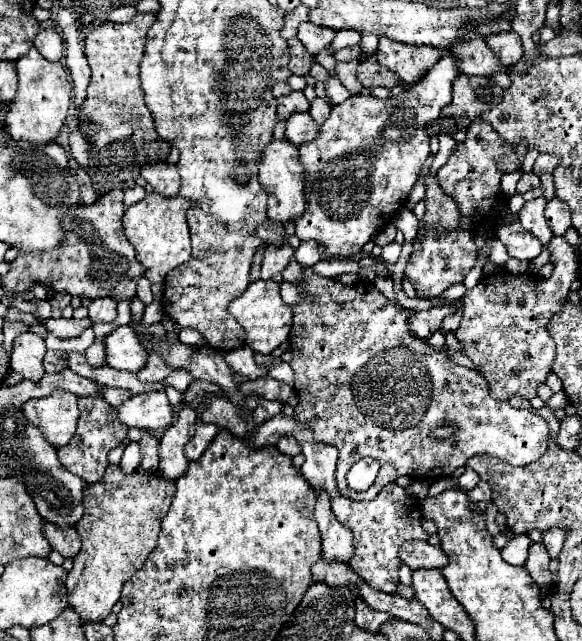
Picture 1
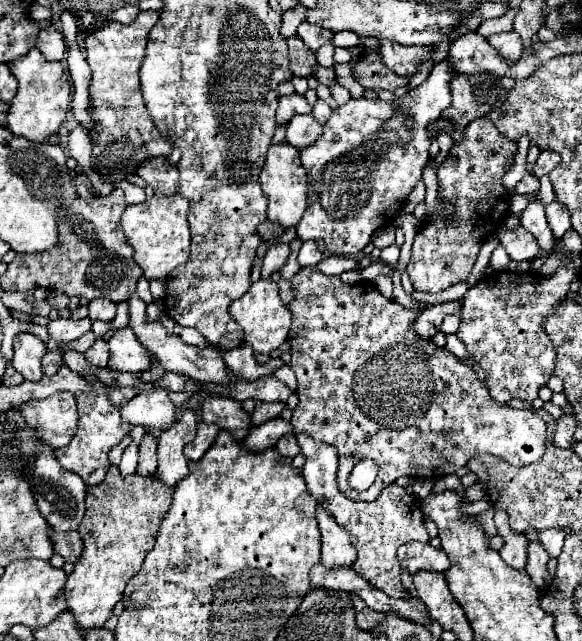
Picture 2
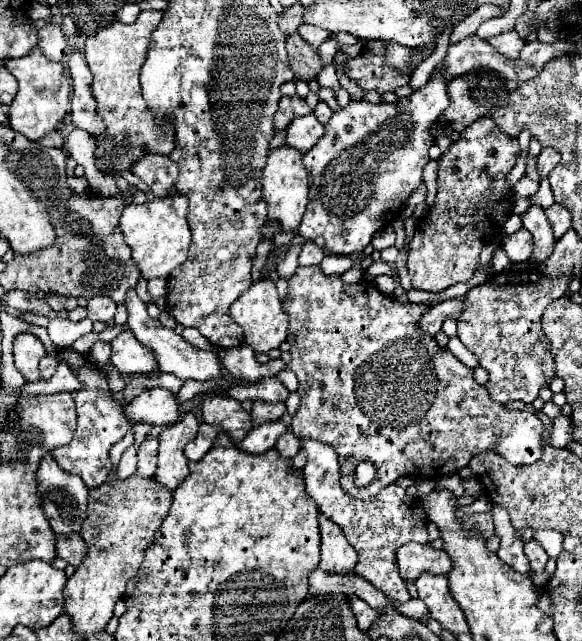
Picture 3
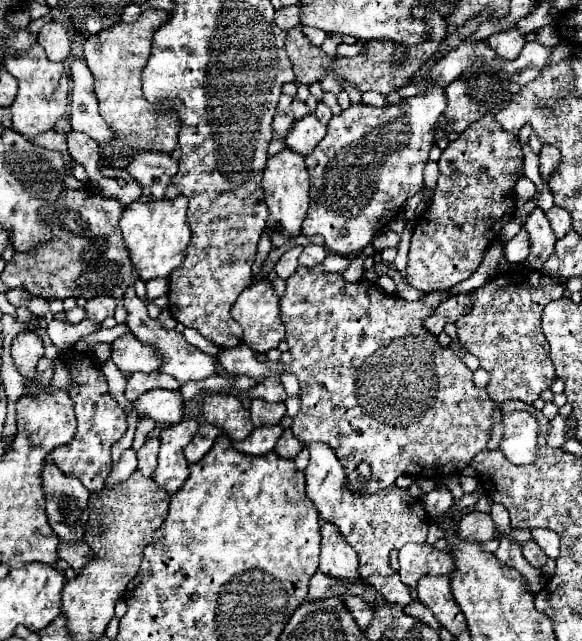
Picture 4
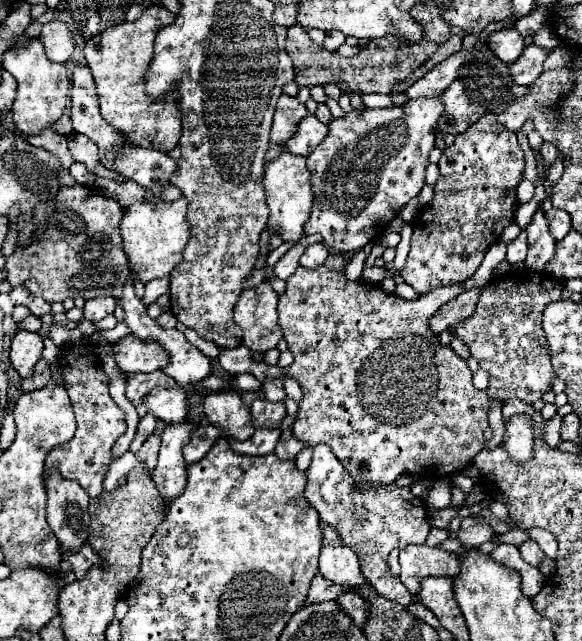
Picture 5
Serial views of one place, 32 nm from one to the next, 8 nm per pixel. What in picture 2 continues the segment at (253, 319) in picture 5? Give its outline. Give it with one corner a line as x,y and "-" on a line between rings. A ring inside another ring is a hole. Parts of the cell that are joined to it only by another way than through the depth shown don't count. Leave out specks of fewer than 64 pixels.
274,280
254,282
242,298
238,298
230,304
228,312
242,326
242,330
246,334
246,344
252,346
254,352
270,354
272,350
276,350
288,338
288,330
290,330
290,324
292,324
292,312
280,300
278,284

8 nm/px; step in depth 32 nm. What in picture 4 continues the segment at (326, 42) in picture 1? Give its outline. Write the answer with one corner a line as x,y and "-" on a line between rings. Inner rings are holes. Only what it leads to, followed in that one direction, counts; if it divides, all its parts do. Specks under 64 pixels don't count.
302,26
302,34
308,36
308,40
314,44
314,46
320,46
324,42
324,38
328,36
324,30
320,28
312,28
312,26

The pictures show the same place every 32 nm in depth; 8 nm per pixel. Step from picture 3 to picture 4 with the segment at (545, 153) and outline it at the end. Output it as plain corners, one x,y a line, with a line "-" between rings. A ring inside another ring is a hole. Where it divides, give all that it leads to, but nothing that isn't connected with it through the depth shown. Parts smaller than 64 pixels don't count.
542,146
540,150
540,176
546,180
560,162
560,152
554,146

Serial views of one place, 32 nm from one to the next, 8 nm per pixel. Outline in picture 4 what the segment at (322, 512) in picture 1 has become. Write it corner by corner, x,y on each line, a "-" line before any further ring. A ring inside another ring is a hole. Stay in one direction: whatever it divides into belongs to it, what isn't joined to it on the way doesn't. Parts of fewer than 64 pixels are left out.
320,522
322,532
322,554
320,554
320,572
342,578
358,580
358,554
344,540
340,530
332,522

